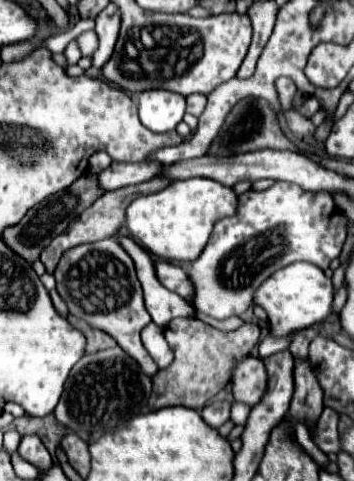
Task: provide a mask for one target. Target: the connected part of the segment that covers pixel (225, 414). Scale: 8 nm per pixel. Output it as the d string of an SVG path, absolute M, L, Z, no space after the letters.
M228 401L208 403L200 415L212 429L218 429L220 425L224 425L230 419L230 403Z

